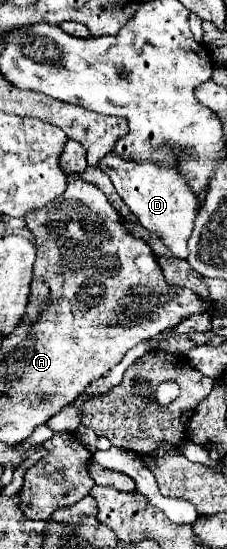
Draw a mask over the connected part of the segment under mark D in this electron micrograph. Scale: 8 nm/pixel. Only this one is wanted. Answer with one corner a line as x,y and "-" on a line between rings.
107,153
99,159
97,167
109,175
117,195
131,209
137,221
157,233
165,247
179,259
187,259
187,241
193,231
195,217
199,213
199,195
187,185
179,167
163,167
153,161
123,159
117,153

